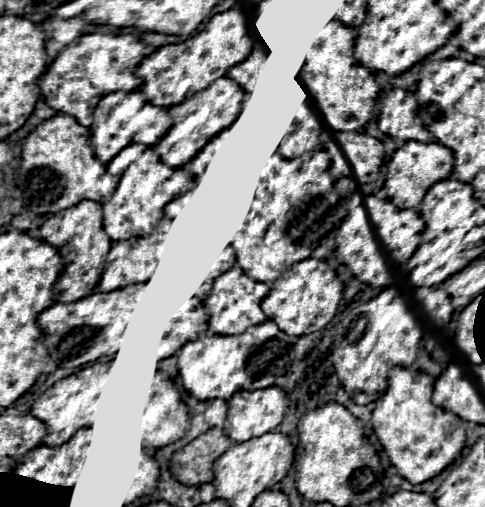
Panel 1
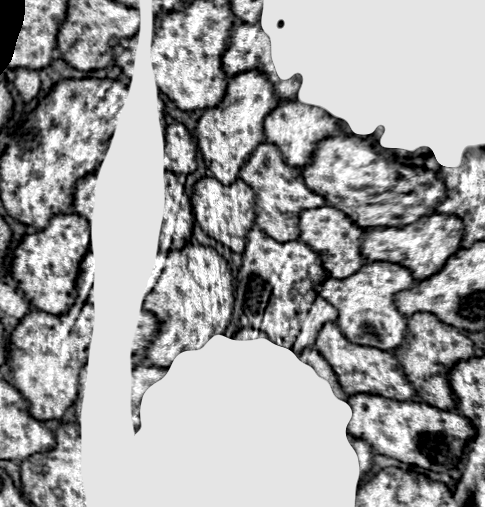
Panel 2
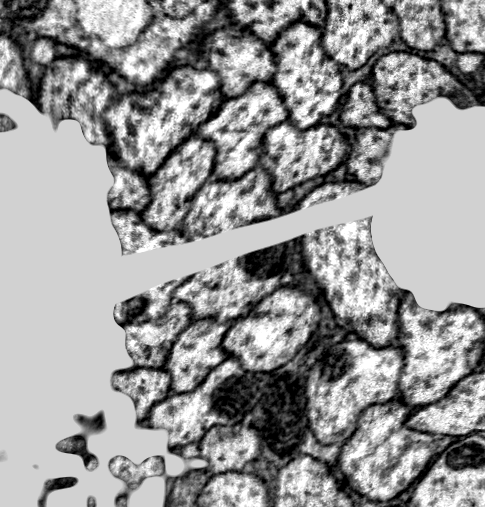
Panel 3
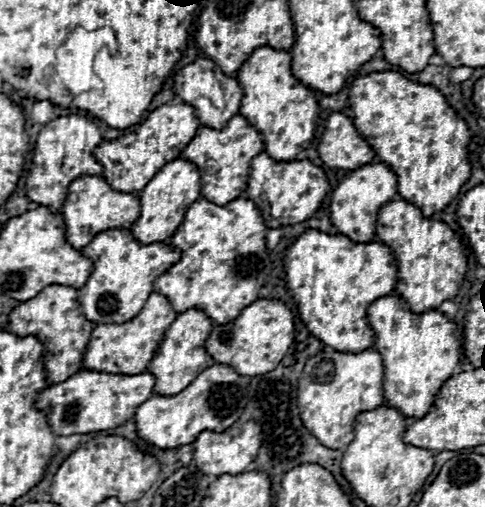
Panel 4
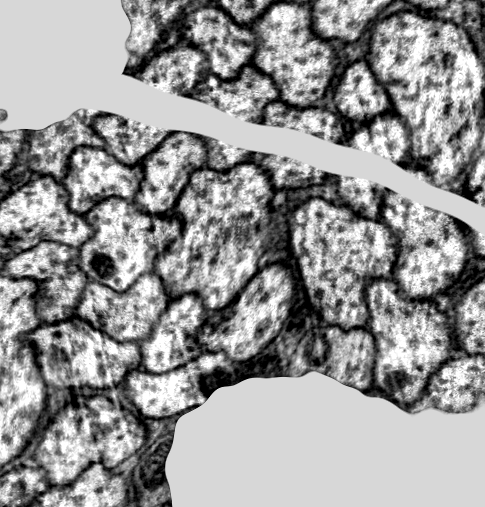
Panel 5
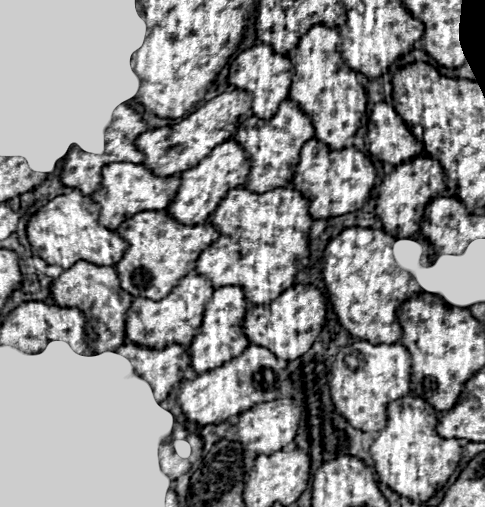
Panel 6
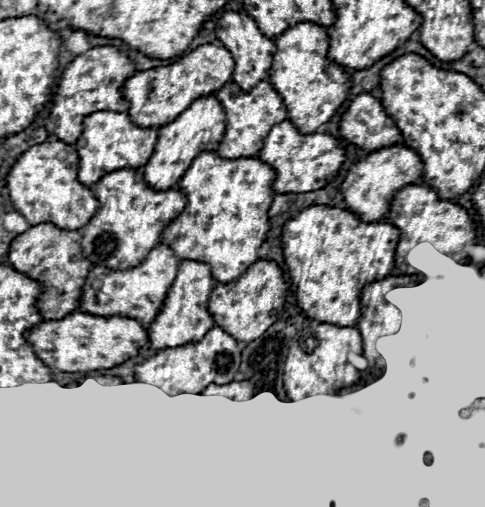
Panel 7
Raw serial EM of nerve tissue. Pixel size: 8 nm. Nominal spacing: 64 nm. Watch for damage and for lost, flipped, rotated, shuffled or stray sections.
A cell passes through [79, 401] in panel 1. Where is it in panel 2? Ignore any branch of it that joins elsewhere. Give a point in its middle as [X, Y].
[394, 501]

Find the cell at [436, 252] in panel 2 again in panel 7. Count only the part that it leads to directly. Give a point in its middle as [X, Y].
[109, 142]

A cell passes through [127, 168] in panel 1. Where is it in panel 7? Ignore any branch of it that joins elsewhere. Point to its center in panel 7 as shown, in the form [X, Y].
[131, 219]

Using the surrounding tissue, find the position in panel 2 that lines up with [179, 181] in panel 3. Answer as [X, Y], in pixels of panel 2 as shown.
[326, 237]

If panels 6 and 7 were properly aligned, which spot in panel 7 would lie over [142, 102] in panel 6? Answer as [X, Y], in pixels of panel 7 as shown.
[122, 45]

